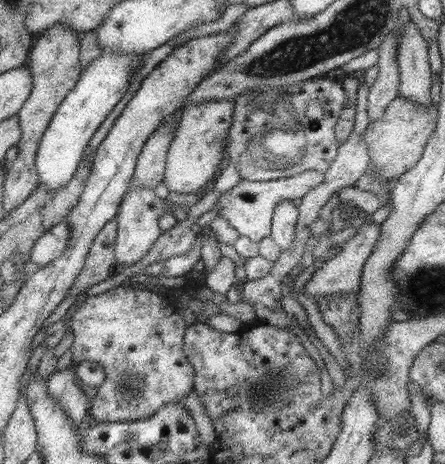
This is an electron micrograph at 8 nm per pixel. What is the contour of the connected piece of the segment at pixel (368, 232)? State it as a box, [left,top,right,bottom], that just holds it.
[303,216,379,297]

